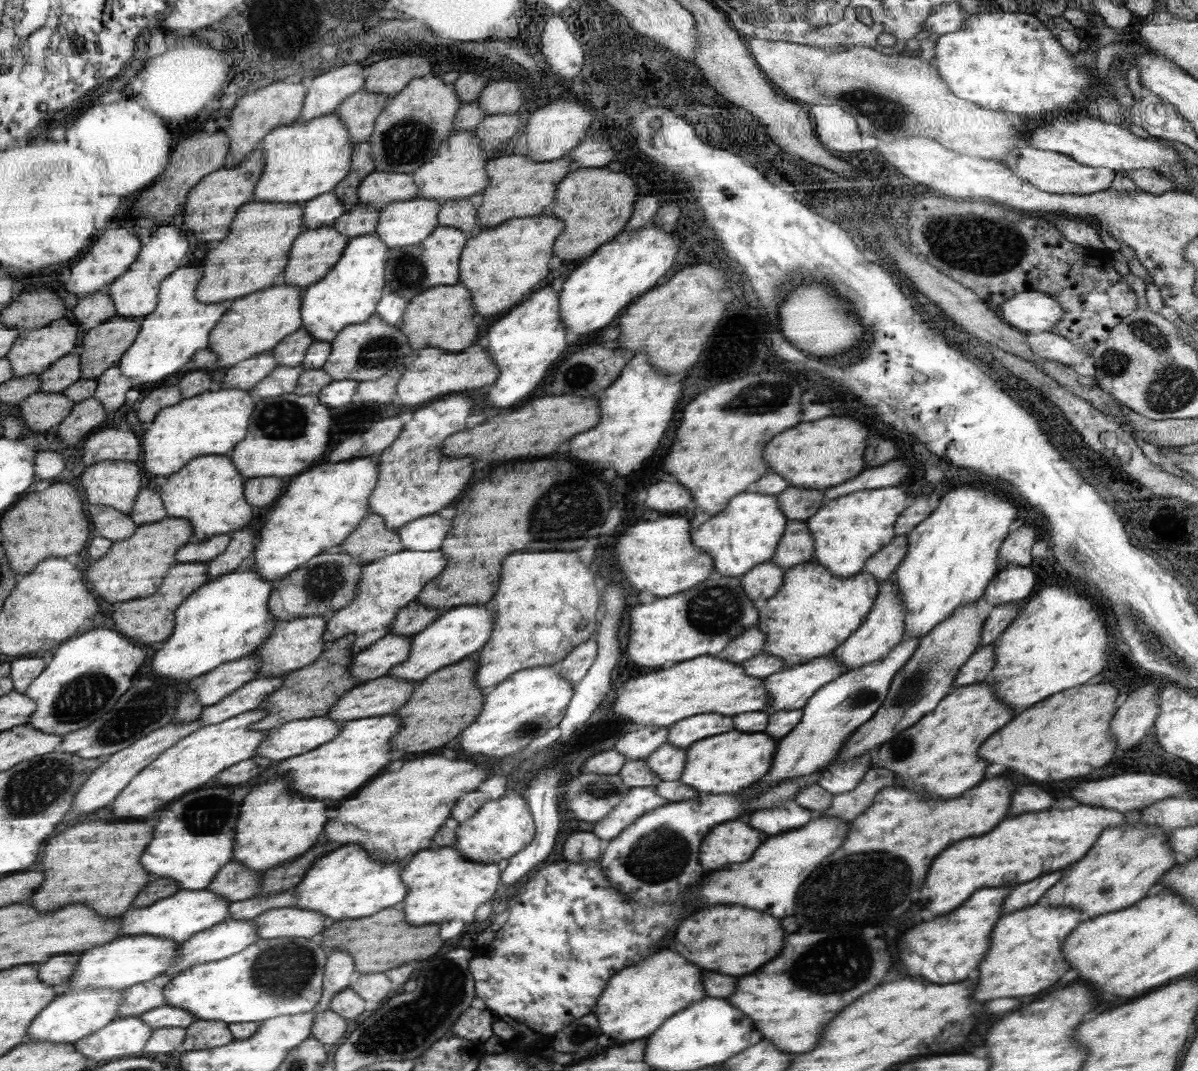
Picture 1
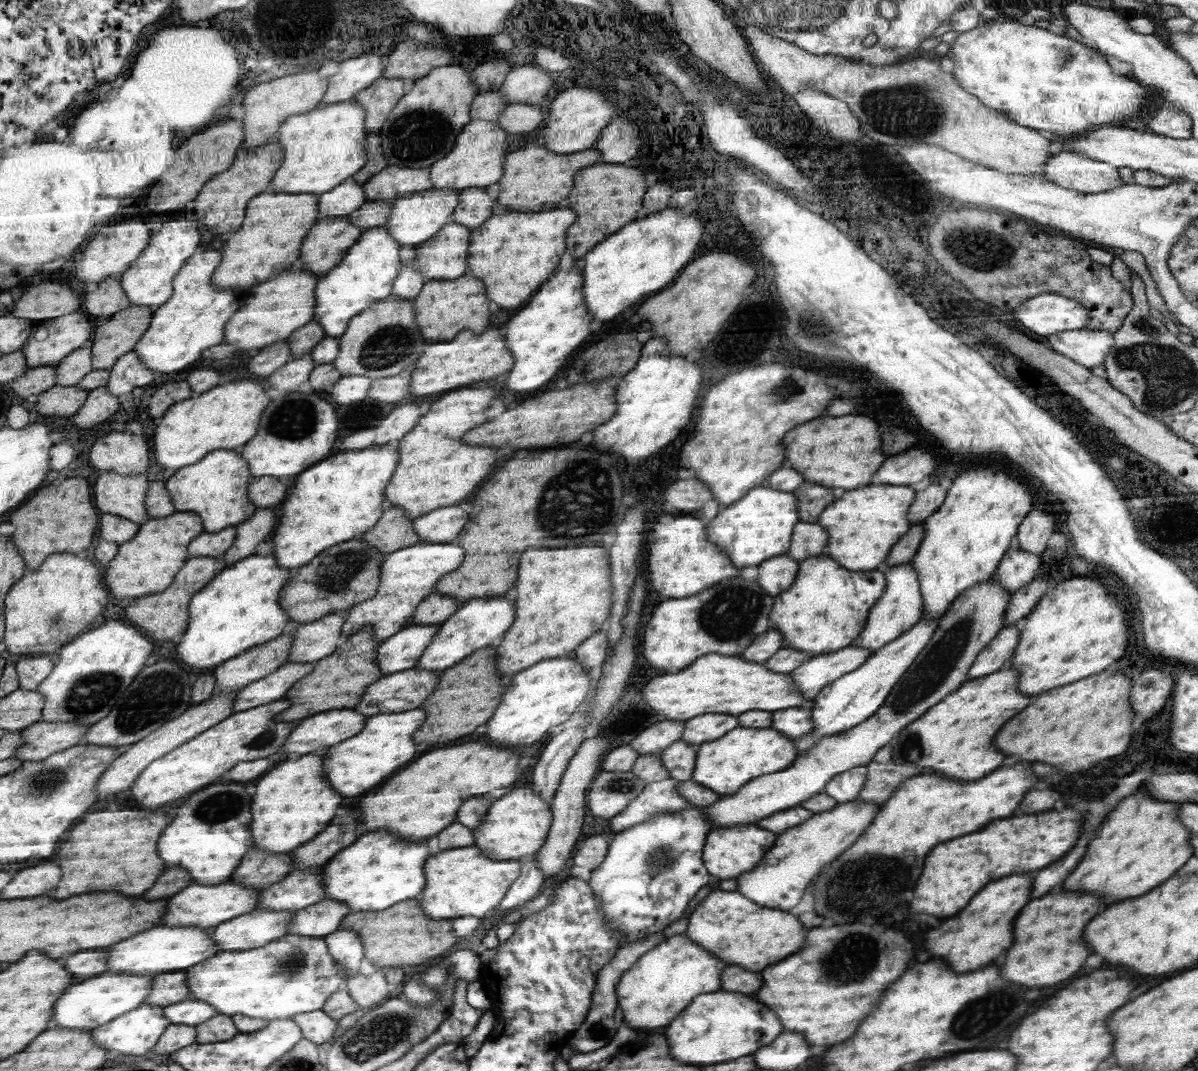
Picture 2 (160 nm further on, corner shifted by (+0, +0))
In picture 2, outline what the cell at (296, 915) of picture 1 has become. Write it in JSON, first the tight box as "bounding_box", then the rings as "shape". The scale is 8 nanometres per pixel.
{"bounding_box":[287,898,351,938],"shape":[[[324,898],[320,902],[294,911],[287,934],[324,938],[336,932],[350,912],[351,908],[345,902]]]}

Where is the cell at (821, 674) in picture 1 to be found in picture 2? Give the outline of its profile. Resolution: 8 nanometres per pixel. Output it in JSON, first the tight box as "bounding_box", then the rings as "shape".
{"bounding_box":[790,644,871,700],"shape":[[[852,644],[847,646],[846,650],[838,650],[834,654],[812,656],[808,662],[798,666],[790,674],[794,682],[798,682],[802,694],[812,700],[822,688],[860,668],[870,655],[871,650]]]}

